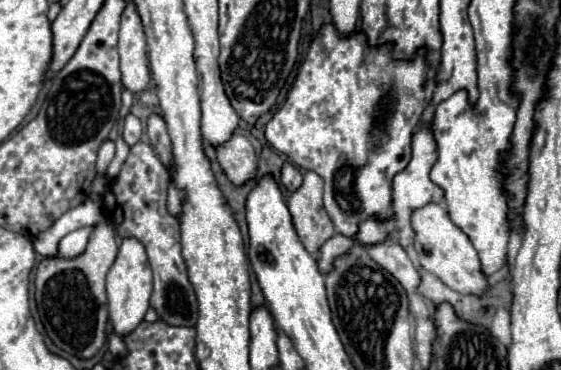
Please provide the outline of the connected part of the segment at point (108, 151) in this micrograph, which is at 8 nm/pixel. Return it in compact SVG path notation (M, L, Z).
M107 140L107 142L101 146L99 156L97 156L97 166L95 166L97 174L105 174L105 172L107 172L107 166L109 166L109 162L113 160L113 156L115 156L115 144L113 144L111 140Z

